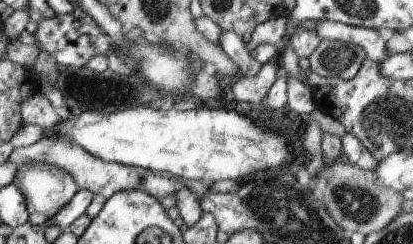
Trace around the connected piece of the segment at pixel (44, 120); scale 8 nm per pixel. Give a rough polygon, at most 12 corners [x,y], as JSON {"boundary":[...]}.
{"boundary":[[40,92],[20,106],[22,124],[56,129],[70,116]]}

